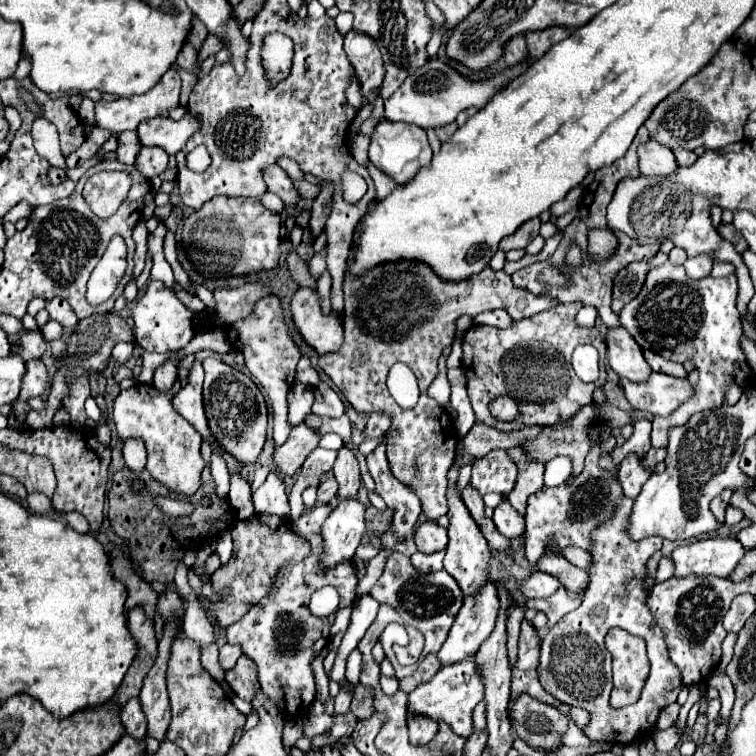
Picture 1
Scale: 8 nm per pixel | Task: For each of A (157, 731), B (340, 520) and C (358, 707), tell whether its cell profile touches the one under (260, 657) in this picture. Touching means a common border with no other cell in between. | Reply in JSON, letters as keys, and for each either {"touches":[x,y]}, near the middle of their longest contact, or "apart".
{"A":"apart","B":{"touches":[320,547]},"C":"apart"}

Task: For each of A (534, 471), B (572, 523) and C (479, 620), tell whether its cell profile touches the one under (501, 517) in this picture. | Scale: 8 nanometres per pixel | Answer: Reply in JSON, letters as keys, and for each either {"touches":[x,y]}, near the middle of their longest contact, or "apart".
{"A":{"touches":[514,507]},"B":{"touches":[524,526]},"C":"apart"}

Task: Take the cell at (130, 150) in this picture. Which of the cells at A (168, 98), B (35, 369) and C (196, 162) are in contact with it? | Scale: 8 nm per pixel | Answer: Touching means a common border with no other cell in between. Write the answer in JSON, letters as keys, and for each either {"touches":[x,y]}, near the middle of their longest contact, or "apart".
{"A":{"touches":[126,130]},"B":"apart","C":"apart"}

